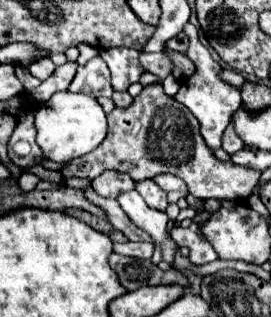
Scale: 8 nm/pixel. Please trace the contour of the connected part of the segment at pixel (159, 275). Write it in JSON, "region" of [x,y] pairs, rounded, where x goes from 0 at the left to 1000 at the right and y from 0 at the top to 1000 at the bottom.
{"region":[[[435,798],[406,804],[406,842],[428,855],[450,899],[465,893],[480,899],[472,918],[509,912],[524,886],[546,886],[554,899],[627,899],[627,893],[657,893],[679,905],[694,899],[694,874],[672,855],[649,855],[649,849],[598,855],[576,836],[561,836],[561,823],[517,823]]]}

